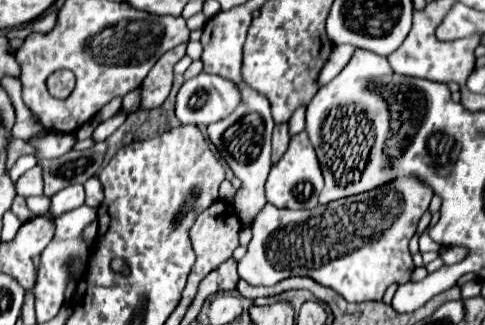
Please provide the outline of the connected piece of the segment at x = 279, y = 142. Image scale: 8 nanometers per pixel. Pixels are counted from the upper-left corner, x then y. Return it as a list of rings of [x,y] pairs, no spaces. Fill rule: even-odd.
[[[280,123],[274,127],[274,137],[272,137],[272,163],[276,163],[286,147],[288,147],[288,139],[290,139],[290,133],[288,133],[288,123]]]

